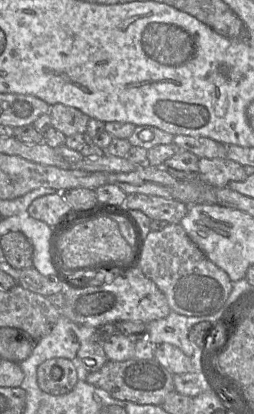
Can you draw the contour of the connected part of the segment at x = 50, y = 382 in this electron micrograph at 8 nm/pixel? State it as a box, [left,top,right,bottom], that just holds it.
[37,358,79,395]

